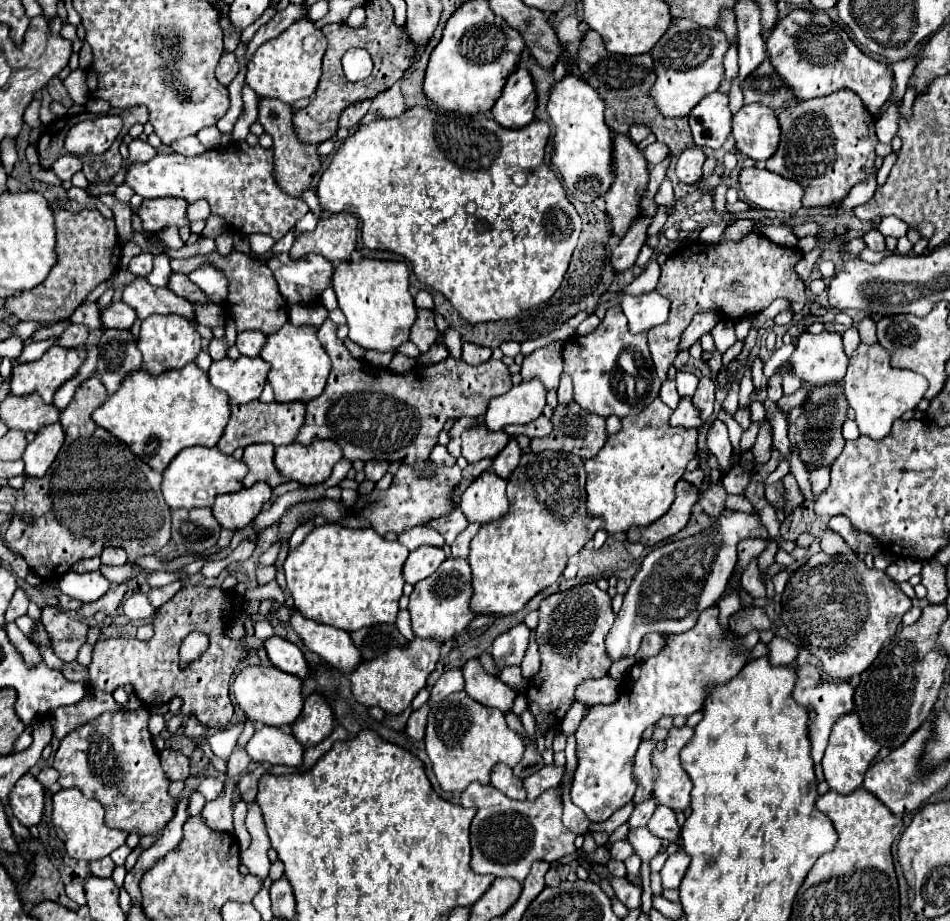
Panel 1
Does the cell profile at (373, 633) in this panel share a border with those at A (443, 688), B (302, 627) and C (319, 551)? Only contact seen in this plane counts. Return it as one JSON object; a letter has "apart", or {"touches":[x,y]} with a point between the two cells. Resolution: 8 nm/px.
{"A":"apart","B":{"touches":[354,645]},"C":{"touches":[372,624]}}

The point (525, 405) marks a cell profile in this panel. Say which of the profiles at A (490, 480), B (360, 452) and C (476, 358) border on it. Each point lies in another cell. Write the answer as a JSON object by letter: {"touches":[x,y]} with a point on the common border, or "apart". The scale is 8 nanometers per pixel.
{"A":"apart","B":{"touches":[494,397]},"C":"apart"}

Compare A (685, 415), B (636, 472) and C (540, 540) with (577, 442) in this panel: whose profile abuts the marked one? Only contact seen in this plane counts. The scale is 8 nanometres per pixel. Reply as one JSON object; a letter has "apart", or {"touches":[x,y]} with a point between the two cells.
{"A":"apart","B":{"touches":[598,451]},"C":{"touches":[558,451]}}

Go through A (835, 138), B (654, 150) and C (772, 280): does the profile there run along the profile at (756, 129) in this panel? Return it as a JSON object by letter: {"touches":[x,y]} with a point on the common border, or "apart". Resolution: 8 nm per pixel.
{"A":{"touches":[778,141]},"B":"apart","C":"apart"}

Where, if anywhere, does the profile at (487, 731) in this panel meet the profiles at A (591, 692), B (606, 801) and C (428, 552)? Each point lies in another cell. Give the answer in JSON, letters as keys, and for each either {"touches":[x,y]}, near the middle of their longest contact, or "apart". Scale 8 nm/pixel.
{"A":"apart","B":"apart","C":"apart"}

